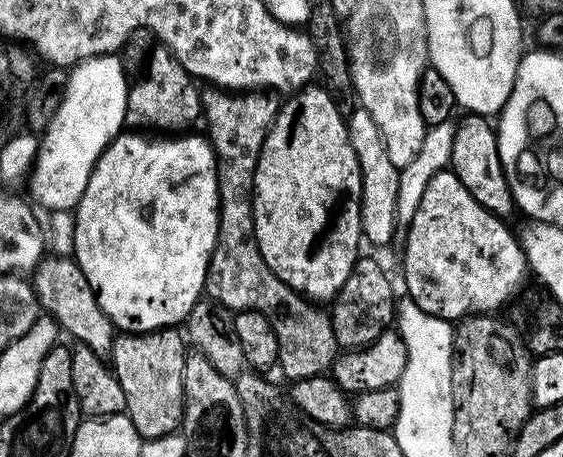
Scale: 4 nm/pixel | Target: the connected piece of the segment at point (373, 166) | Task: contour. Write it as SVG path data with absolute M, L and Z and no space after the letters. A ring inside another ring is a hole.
M363 109L347 119L349 125L349 140L359 157L361 166L361 233L373 245L389 245L393 242L393 234L399 231L396 213L397 194L399 193L399 168L391 165L391 157L387 157L385 146L379 133L379 125L371 113Z

